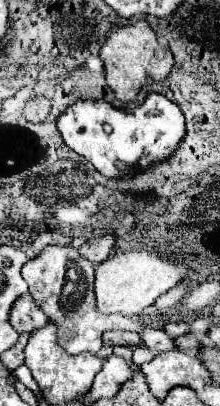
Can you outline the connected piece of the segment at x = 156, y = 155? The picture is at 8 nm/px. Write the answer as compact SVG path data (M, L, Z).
M155 92L141 106L129 110L113 108L105 100L79 100L59 116L59 132L65 144L89 160L105 178L119 180L169 160L185 138L185 116L177 104Z

